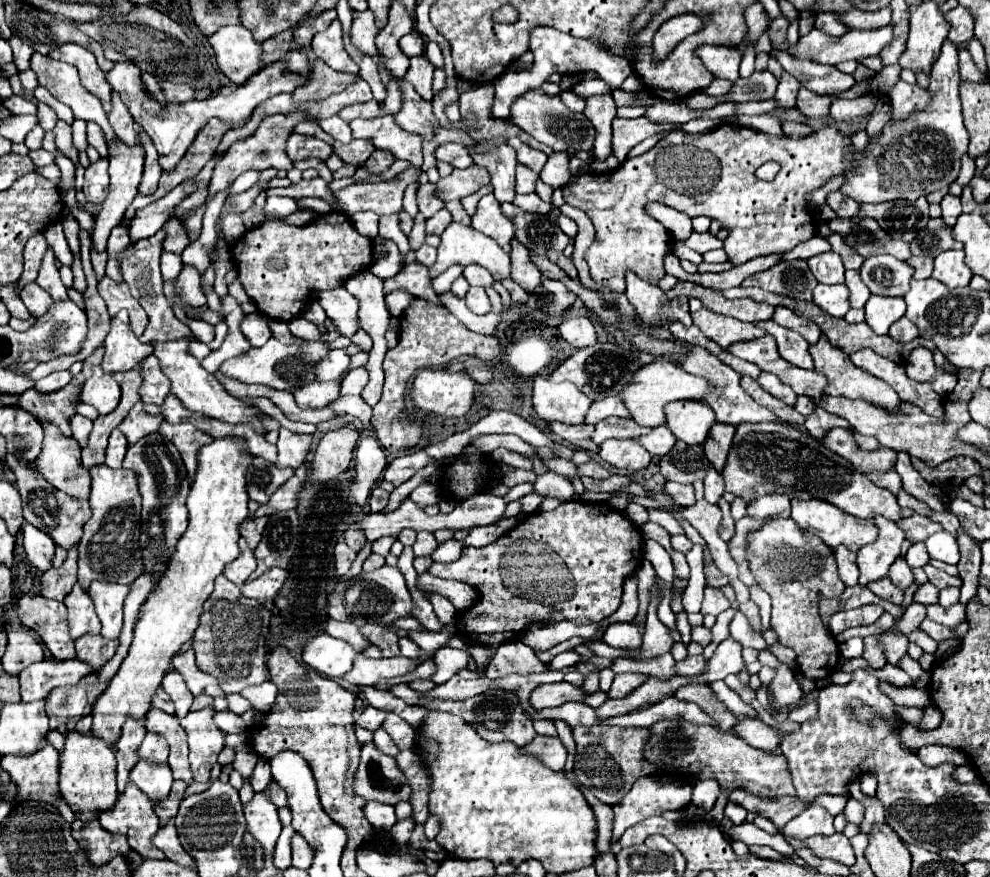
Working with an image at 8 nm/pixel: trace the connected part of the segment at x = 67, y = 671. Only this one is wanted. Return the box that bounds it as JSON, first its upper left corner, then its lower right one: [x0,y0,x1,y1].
[18,659,94,701]

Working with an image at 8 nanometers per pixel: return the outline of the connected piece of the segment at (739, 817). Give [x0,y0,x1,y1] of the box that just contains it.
[724,803,748,825]

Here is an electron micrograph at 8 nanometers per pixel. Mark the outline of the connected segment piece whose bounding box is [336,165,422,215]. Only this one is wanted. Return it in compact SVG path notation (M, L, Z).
M410 165L406 171L398 173L390 181L378 183L354 183L342 191L336 191L336 199L346 213L356 211L374 211L382 215L390 215L402 209L404 189L410 183L416 183L422 169Z

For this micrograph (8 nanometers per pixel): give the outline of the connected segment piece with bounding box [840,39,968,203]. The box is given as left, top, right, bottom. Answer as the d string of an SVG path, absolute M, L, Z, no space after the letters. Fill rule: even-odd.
M948 39L944 41L942 53L940 53L938 61L934 63L930 75L932 75L932 81L930 81L930 87L928 87L928 89L930 89L930 93L934 95L934 97L932 97L932 103L930 103L924 111L920 111L920 113L916 113L916 115L910 115L910 117L906 119L906 123L886 123L882 135L880 135L878 139L872 139L872 141L868 143L868 147L866 147L864 153L858 153L858 151L856 151L856 163L858 163L858 165L856 165L856 171L852 171L852 175L846 175L846 183L844 183L842 189L840 189L844 195L856 199L858 203L884 203L884 201L894 201L894 199L918 199L920 195L928 195L928 193L938 191L938 189L942 189L944 185L950 185L952 181L956 181L958 171L960 171L960 157L962 157L962 155L966 153L966 149L968 149L968 131L966 131L966 127L964 127L964 123L962 123L962 107L960 107L960 97L958 97L958 85L960 85L960 75L958 75L958 49L956 49L956 45L954 45L952 41L948 41Z

